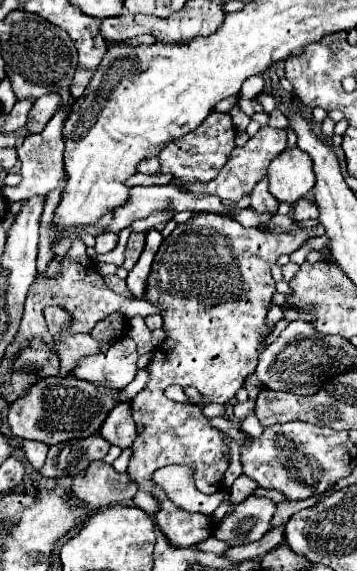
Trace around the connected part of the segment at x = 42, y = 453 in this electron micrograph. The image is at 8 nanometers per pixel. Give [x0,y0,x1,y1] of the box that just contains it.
[22,441,48,471]

